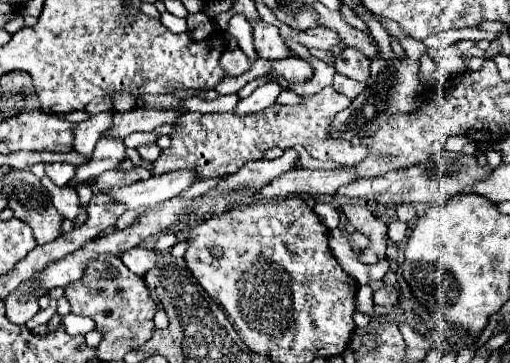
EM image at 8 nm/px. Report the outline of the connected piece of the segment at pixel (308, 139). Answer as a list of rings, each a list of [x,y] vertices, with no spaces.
[[[331,85],[321,89],[319,93],[311,95],[311,97],[303,97],[305,101],[299,105],[271,105],[259,113],[251,113],[251,115],[235,115],[235,113],[185,113],[179,121],[177,127],[181,127],[181,131],[173,133],[171,137],[171,147],[163,149],[159,159],[153,161],[153,175],[163,175],[169,171],[177,171],[177,169],[193,169],[197,173],[199,179],[217,179],[217,177],[225,177],[235,173],[237,169],[241,169],[241,165],[245,165],[247,161],[253,159],[261,159],[263,153],[271,147],[295,147],[301,145],[307,149],[307,153],[315,159],[321,161],[335,161],[339,165],[359,165],[365,157],[369,157],[369,149],[367,147],[353,147],[349,141],[337,141],[331,137],[331,123],[335,119],[335,115],[343,109],[347,109],[351,105],[351,99],[337,93]]]

